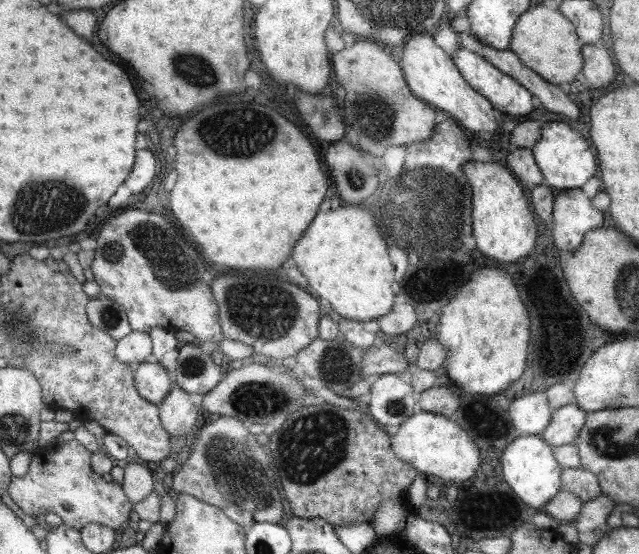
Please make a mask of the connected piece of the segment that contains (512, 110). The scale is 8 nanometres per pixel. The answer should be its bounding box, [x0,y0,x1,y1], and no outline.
[451,47,534,119]

